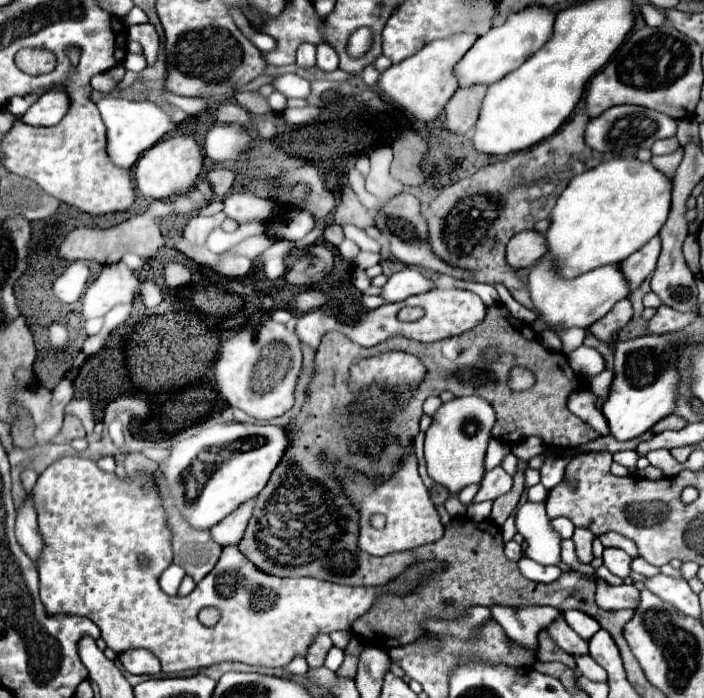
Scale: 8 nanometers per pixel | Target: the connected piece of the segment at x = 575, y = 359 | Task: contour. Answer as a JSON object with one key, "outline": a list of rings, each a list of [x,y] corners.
{"outline":[[[580,346],[572,352],[570,366],[577,375],[589,378],[605,369],[605,360],[594,348]]]}

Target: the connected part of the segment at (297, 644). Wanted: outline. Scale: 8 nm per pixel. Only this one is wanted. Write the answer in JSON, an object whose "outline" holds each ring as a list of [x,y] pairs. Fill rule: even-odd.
{"outline":[[[64,456],[40,474],[32,496],[38,508],[38,530],[44,540],[38,572],[40,598],[46,612],[78,614],[90,618],[100,628],[108,648],[118,654],[132,648],[146,648],[160,660],[164,674],[208,668],[222,662],[244,662],[272,668],[286,666],[296,654],[306,654],[312,638],[318,632],[350,632],[352,624],[362,614],[366,614],[384,594],[412,594],[426,576],[438,574],[446,568],[446,562],[438,560],[416,562],[384,586],[354,588],[322,582],[316,578],[268,576],[258,570],[244,554],[240,554],[238,548],[224,548],[214,572],[198,582],[192,594],[168,596],[158,586],[158,576],[172,564],[172,532],[168,528],[168,516],[162,506],[160,492],[150,472],[136,472],[134,476],[118,478],[116,474],[100,470],[98,464],[90,458]],[[140,554],[148,556],[150,562],[146,566],[138,564]],[[208,606],[218,608],[222,614],[218,624],[212,628],[198,622],[198,612]]]}

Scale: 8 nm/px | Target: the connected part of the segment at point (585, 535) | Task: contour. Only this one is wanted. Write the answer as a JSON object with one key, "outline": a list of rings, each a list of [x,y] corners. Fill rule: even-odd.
{"outline":[[[576,528],[574,530],[574,536],[572,536],[572,540],[574,540],[574,544],[576,544],[576,554],[578,554],[578,558],[584,562],[584,564],[590,564],[592,562],[592,540],[594,540],[596,536],[588,530],[588,528]]]}

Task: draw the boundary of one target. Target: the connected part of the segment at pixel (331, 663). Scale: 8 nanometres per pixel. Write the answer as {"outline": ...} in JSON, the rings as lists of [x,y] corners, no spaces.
{"outline":[[[332,646],[332,648],[328,650],[328,654],[326,654],[324,666],[326,666],[326,668],[330,668],[332,672],[336,672],[336,670],[342,666],[342,660],[344,660],[344,650],[340,650],[340,648]]]}

